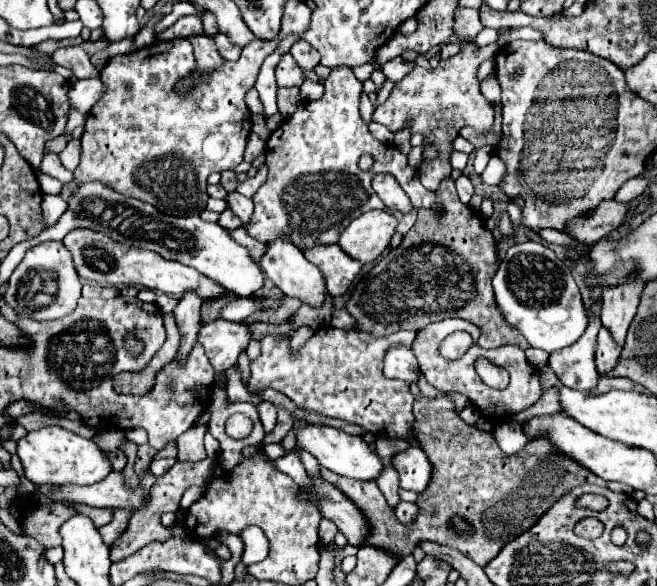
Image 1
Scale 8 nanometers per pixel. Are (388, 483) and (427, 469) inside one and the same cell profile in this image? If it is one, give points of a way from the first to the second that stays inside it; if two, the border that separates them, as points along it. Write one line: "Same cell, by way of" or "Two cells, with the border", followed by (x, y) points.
Two cells, with the border (392, 461), (393, 466), (396, 466), (396, 469), (398, 470), (401, 488)

